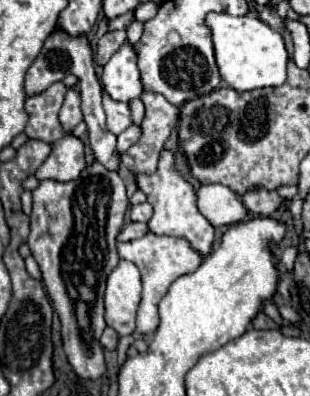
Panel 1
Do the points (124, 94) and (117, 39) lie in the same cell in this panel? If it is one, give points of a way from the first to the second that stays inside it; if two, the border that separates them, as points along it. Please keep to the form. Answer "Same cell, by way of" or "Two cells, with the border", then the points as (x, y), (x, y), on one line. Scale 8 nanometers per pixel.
Two cells, with the border (100, 68), (109, 62), (111, 56), (127, 40)

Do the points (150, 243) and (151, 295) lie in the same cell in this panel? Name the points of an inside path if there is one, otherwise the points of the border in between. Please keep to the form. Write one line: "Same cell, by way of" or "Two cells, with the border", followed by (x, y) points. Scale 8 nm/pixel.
Same cell, by way of (151, 258)

